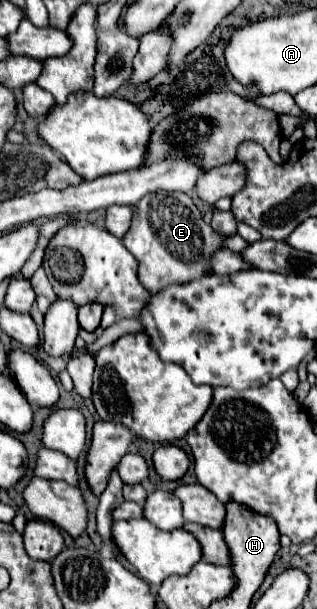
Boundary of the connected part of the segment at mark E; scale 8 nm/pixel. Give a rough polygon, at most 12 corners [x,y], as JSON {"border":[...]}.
{"border":[[151,192],[123,244],[151,294],[211,274],[225,236],[191,196]]}

